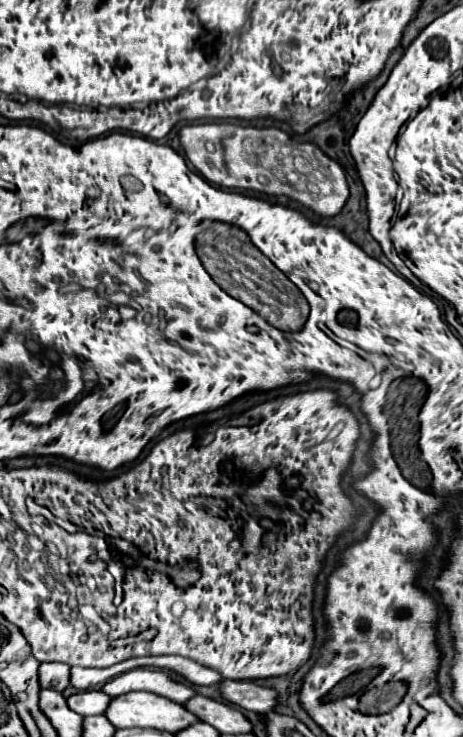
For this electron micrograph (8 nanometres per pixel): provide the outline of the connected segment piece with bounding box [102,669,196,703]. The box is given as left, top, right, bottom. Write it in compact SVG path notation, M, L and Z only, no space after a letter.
M134 669L130 673L124 673L112 681L108 681L102 691L108 695L122 695L130 691L150 691L162 697L168 697L178 703L190 701L190 697L196 697L196 691L184 683L174 681L168 673L164 671L154 671L154 669Z

